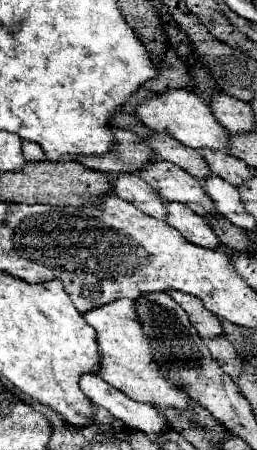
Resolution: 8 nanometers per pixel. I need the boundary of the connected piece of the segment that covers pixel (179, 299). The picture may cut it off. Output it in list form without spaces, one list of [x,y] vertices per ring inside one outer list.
[[[168,290],[168,294],[176,300],[178,306],[184,308],[184,312],[188,314],[192,326],[196,328],[196,332],[200,336],[218,336],[218,334],[222,334],[220,320],[202,306],[200,298],[194,298],[190,294],[182,294],[178,290]]]

